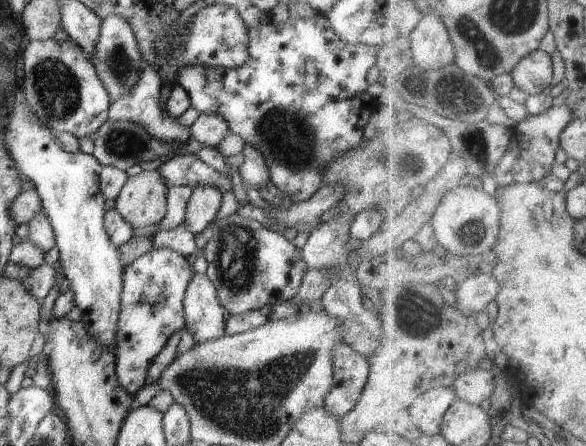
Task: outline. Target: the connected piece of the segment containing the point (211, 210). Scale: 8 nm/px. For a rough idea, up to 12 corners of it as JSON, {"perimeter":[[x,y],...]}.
{"perimeter":[[197,185],[186,206],[184,223],[201,233],[217,216],[222,192]]}

